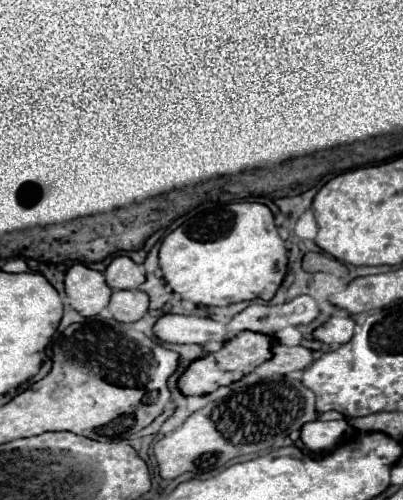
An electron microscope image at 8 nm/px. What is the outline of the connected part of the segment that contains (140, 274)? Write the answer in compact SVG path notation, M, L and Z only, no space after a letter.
M116 257L106 269L106 283L110 289L130 291L138 289L146 281L146 273L142 265L136 265L130 257Z

